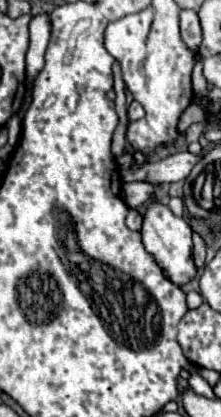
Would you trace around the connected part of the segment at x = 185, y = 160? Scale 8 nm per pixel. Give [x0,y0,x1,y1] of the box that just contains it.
[122,152,200,184]

